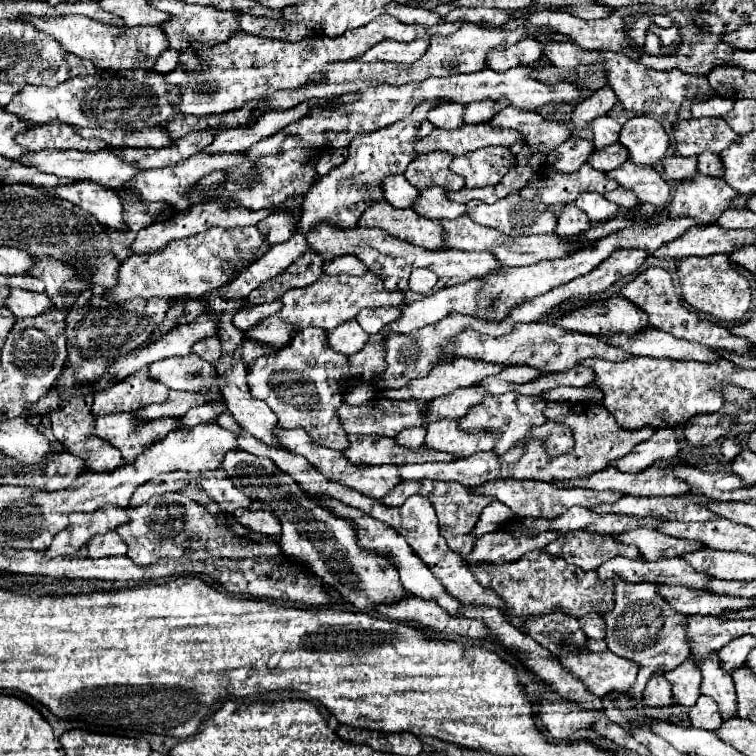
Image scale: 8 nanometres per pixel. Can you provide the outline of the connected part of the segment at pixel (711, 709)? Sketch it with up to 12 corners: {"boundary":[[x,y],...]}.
{"boundary":[[700,695],[690,709],[692,727],[720,729],[716,703]]}

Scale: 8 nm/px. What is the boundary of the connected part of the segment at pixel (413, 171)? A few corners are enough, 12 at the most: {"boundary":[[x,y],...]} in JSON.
{"boundary":[[426,153],[404,175],[416,189],[430,185],[444,191],[464,187],[450,171],[454,157]]}

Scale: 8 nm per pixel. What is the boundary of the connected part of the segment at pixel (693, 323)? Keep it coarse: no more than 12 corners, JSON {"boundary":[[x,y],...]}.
{"boundary":[[662,267],[642,271],[622,297],[654,329],[678,339],[750,349],[748,339],[688,311]]}

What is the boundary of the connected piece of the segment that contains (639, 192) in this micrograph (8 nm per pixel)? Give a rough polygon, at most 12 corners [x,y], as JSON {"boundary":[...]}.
{"boundary":[[626,161],[606,175],[662,211],[670,185],[650,165]]}

